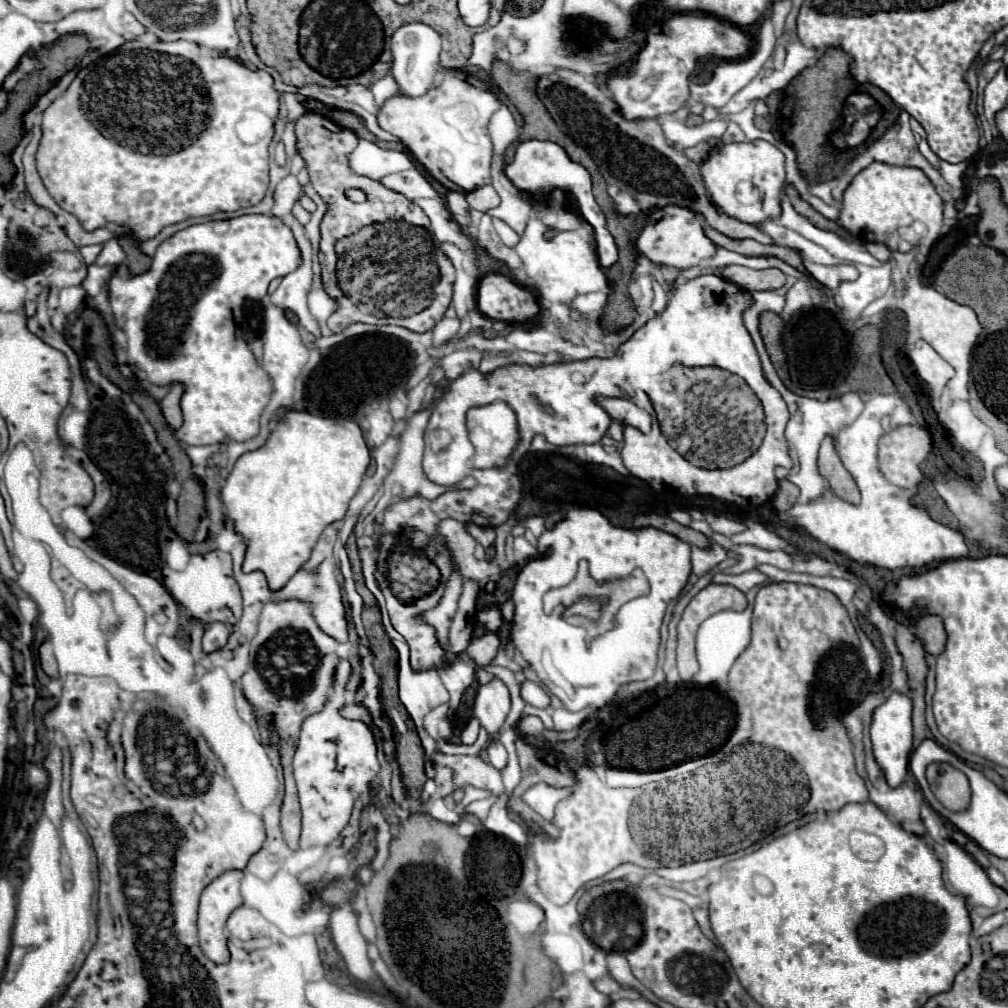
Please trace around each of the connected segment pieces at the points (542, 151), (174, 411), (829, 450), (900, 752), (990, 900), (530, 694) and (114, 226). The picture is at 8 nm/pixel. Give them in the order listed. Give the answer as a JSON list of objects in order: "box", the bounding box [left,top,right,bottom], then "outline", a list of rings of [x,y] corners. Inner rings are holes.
[{"box":[504,140,618,268],"outline":[[[524,140],[516,146],[514,160],[504,166],[504,174],[518,190],[530,194],[534,200],[544,202],[554,188],[566,190],[570,194],[570,208],[580,212],[580,216],[594,226],[598,262],[602,262],[602,268],[610,268],[612,264],[616,264],[618,246],[606,228],[606,220],[604,220],[604,214],[600,212],[600,206],[596,204],[596,200],[592,196],[592,178],[582,164],[574,162],[570,158],[570,154],[566,154],[566,150],[562,150],[562,146],[558,146],[556,142],[546,142],[546,140]]]},{"box":[160,384,184,428],"outline":[[[174,384],[172,390],[168,392],[168,396],[160,402],[162,414],[166,418],[166,422],[172,428],[180,428],[182,426],[182,410],[180,410],[180,398],[184,394],[184,386],[182,384]]]},{"box":[818,438,860,504],"outline":[[[824,438],[822,446],[820,446],[820,456],[818,456],[818,472],[828,480],[830,490],[850,502],[850,504],[858,504],[860,502],[860,494],[858,494],[858,486],[852,480],[850,472],[842,466],[836,448],[834,448],[834,440],[832,438]]]},{"box":[870,692,912,788],"outline":[[[892,692],[890,698],[874,710],[870,738],[874,744],[874,756],[880,764],[886,780],[892,788],[900,786],[908,774],[908,758],[912,752],[912,702],[910,696],[902,692]]]},{"box":[942,840,1000,908],"outline":[[[946,840],[942,846],[946,850],[948,880],[954,886],[954,890],[966,898],[968,906],[970,908],[998,906],[1000,898],[998,898],[996,886],[988,878],[986,870],[962,846],[958,846],[950,840]]]},{"box":[522,680,550,708],"outline":[[[528,680],[522,684],[522,698],[526,700],[526,704],[532,704],[536,708],[546,708],[550,704],[550,696],[546,694],[546,690],[540,684]]]},{"box":[36,40,278,242],"outline":[[[140,40],[126,42],[118,50],[100,56],[86,68],[78,72],[70,88],[56,98],[44,112],[42,122],[42,140],[36,152],[38,172],[48,188],[50,196],[72,216],[78,218],[84,230],[108,228],[116,238],[120,236],[134,236],[136,242],[146,242],[154,238],[162,228],[172,226],[176,222],[184,222],[192,216],[212,216],[216,212],[234,212],[240,208],[248,208],[258,204],[264,198],[268,188],[268,146],[274,136],[274,120],[278,116],[278,92],[274,88],[274,78],[268,72],[250,70],[238,60],[228,56],[206,56],[200,52],[198,46],[186,40],[176,42],[158,42],[158,44],[144,44]]]}]

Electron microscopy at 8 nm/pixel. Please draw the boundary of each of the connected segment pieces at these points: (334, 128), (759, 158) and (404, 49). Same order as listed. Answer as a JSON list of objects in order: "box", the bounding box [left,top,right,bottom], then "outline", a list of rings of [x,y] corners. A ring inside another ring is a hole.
[{"box":[296,112,430,332],"outline":[[[306,112],[304,116],[298,118],[296,122],[296,136],[298,136],[298,150],[306,160],[306,168],[310,172],[310,182],[316,188],[316,192],[322,196],[322,200],[328,204],[328,212],[320,224],[320,232],[322,232],[322,240],[320,240],[320,264],[322,264],[322,282],[326,286],[326,292],[336,298],[336,302],[340,304],[338,310],[328,318],[328,328],[332,332],[342,332],[346,326],[354,324],[354,322],[366,322],[366,324],[400,324],[406,326],[404,320],[392,320],[392,318],[376,318],[370,314],[360,312],[338,288],[338,280],[336,280],[336,256],[334,256],[334,244],[344,238],[350,236],[354,232],[358,232],[364,226],[376,224],[376,222],[386,222],[386,220],[404,220],[422,228],[430,228],[430,220],[428,216],[422,212],[420,206],[416,206],[414,202],[410,202],[404,194],[394,192],[390,188],[386,188],[382,182],[366,178],[366,176],[358,176],[350,170],[348,166],[348,154],[354,152],[356,144],[358,144],[358,136],[348,130],[338,126],[336,122],[332,122],[330,118],[322,116],[322,114],[314,114],[314,112]],[[348,188],[360,188],[368,194],[368,200],[364,204],[356,204],[352,200],[346,198],[346,190]]]},{"box":[700,140,786,224],"outline":[[[764,140],[734,142],[714,148],[710,156],[702,162],[700,174],[714,202],[736,220],[760,224],[768,218],[778,218],[782,214],[780,198],[786,184],[784,154]]]},{"box":[390,22,442,96],"outline":[[[412,22],[400,26],[394,36],[392,36],[392,68],[390,72],[394,74],[400,92],[406,96],[422,96],[434,82],[434,74],[440,70],[440,50],[442,50],[442,40],[440,34],[422,24],[422,22]]]}]

